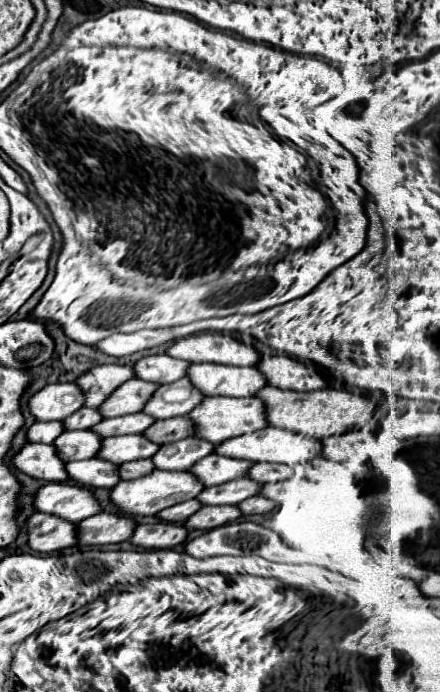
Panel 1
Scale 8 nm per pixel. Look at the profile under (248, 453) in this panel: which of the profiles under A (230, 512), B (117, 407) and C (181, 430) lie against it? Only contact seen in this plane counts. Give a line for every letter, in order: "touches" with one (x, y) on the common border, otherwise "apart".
A: apart
B: apart
C: apart

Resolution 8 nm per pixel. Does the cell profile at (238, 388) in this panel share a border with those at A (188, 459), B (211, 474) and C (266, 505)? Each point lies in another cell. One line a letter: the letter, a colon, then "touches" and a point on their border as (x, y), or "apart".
A: apart
B: apart
C: apart

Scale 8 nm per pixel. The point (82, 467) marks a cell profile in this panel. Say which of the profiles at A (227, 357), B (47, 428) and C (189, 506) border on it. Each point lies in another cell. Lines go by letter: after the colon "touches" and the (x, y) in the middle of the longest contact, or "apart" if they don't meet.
A: apart
B: apart
C: apart

